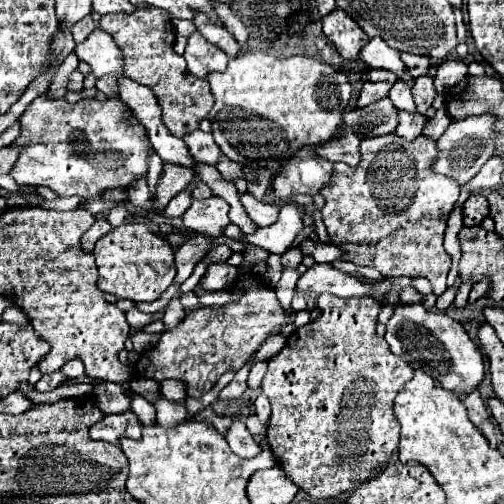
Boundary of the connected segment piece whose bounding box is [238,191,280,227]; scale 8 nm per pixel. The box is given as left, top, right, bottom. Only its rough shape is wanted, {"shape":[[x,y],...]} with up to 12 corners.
{"shape":[[240,193],[242,207],[258,227],[276,221],[280,207]]}

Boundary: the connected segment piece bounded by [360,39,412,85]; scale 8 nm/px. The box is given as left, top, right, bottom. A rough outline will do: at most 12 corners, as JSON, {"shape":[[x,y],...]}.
{"shape":[[382,39],[360,49],[360,61],[374,69],[390,69],[412,85],[400,53]]}

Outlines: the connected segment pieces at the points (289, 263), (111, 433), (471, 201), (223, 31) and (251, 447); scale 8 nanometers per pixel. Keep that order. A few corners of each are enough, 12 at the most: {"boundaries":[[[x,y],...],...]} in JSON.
{"boundaries":[[[300,247],[282,255],[284,267],[296,269],[302,263]],[[132,411],[104,415],[90,427],[92,439],[118,445],[120,437],[140,439]],[[472,193],[464,207],[464,225],[474,227],[488,215],[488,201]],[[206,21],[200,27],[210,43],[230,57],[240,45],[224,25]],[[232,419],[226,441],[236,455],[250,459],[260,453],[244,421]]]}

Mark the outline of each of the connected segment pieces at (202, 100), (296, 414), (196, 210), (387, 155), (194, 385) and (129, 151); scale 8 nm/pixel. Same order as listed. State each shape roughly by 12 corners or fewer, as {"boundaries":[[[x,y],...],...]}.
{"boundaries":[[[158,7],[104,15],[124,73],[154,91],[182,137],[214,105],[206,79],[174,53]],[[322,293],[268,359],[266,437],[310,497],[398,449],[414,371],[376,301]],[[216,195],[194,199],[182,223],[218,237],[230,223],[228,203]],[[432,137],[360,143],[334,164],[322,221],[384,277],[446,291],[460,187]],[[262,281],[188,311],[138,359],[200,397],[290,323]],[[36,97],[10,175],[58,197],[148,175],[120,99]]]}

